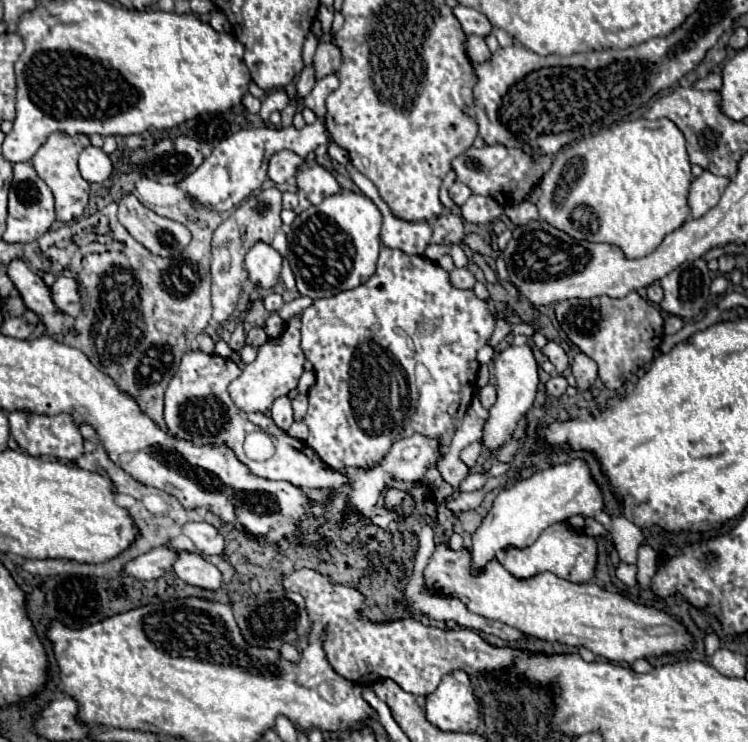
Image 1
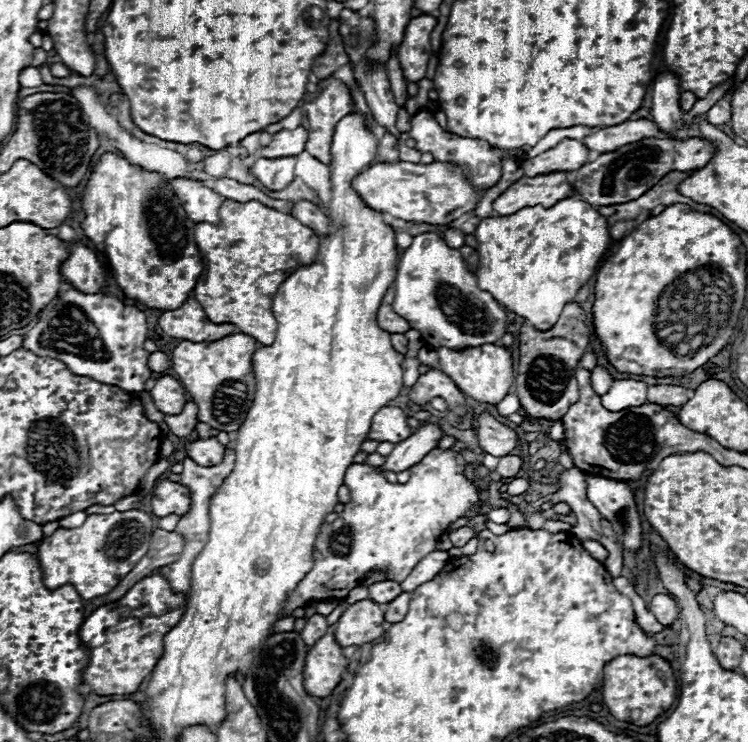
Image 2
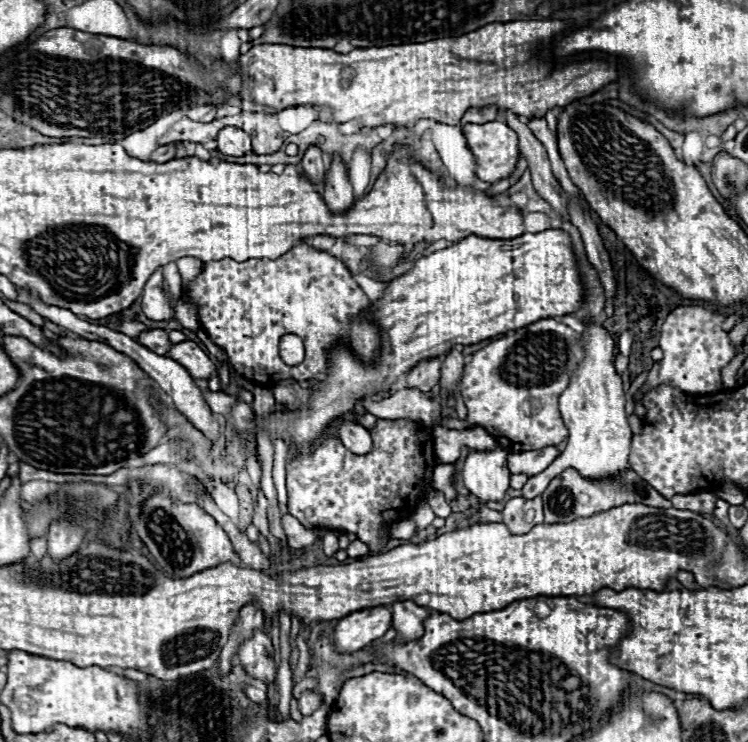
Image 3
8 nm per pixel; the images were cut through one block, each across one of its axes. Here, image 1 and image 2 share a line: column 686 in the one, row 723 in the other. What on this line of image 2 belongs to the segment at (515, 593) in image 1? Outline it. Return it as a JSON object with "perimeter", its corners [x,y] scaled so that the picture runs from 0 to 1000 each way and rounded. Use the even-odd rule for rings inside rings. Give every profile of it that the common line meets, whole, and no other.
{"perimeter":[[[826,884],[807,898],[807,919],[805,919],[805,941],[816,962],[826,970],[866,978],[882,962],[888,962],[904,943],[904,916],[901,903],[890,887],[872,884]]]}

